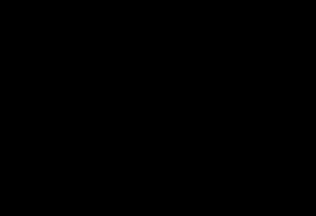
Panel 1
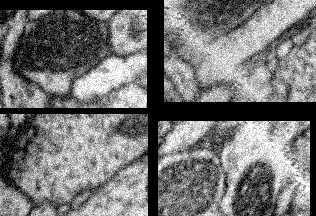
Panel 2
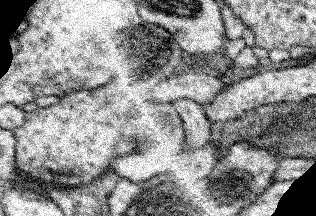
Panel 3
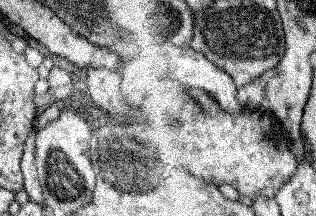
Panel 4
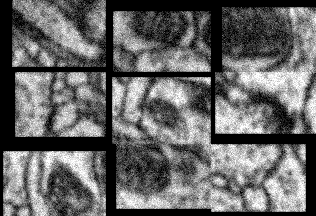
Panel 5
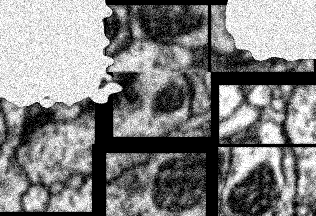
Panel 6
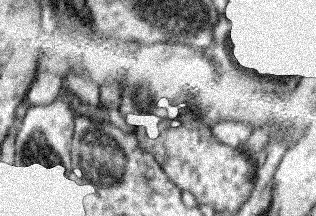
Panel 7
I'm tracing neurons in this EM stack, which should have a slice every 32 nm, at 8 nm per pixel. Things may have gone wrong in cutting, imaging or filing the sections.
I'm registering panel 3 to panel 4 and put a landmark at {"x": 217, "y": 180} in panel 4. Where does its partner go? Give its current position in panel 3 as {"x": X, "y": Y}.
{"x": 64, "y": 100}

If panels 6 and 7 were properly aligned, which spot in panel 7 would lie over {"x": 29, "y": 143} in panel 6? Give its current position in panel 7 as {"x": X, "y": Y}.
{"x": 251, "y": 173}

